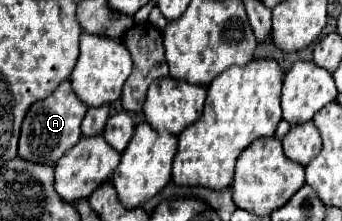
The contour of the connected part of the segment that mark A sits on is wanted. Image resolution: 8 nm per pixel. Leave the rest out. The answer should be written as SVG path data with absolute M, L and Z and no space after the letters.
M69 79L63 81L57 87L57 91L53 91L53 95L29 107L23 119L21 135L19 135L19 157L31 163L45 163L45 165L57 163L61 155L65 155L65 151L69 151L81 139L79 127L81 127L85 113L87 113L87 107L73 91L71 81Z

